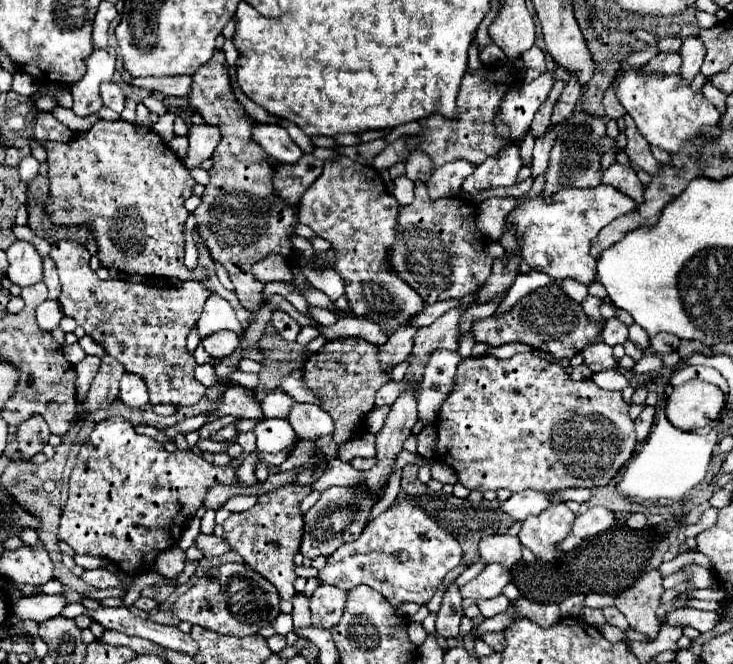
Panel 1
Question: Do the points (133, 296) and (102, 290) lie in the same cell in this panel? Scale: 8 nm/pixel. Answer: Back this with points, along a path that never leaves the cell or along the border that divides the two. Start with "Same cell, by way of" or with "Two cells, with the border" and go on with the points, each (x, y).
Same cell, by way of (119, 294)

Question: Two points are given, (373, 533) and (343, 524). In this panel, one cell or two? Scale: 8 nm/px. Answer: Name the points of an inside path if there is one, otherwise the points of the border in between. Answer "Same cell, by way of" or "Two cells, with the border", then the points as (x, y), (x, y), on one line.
Two cells, with the border (328, 557), (340, 546), (346, 544), (346, 542), (357, 540), (360, 534), (362, 534), (362, 530), (367, 526), (367, 523)

